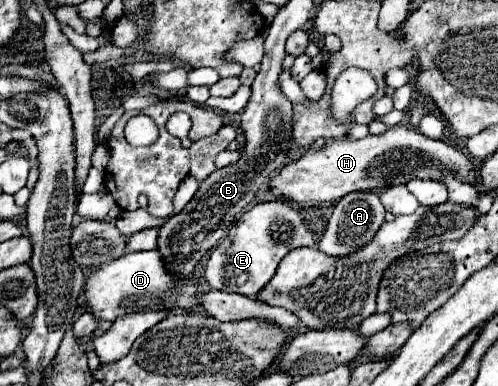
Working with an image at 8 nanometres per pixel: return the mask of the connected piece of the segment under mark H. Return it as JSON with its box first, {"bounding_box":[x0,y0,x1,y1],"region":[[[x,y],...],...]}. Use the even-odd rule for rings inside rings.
{"bounding_box":[270,126,480,204],"region":[[[392,126],[382,136],[366,136],[362,140],[330,140],[324,148],[310,148],[302,158],[284,166],[272,180],[270,192],[276,198],[284,198],[296,204],[304,202],[338,202],[350,192],[380,190],[396,184],[406,184],[412,178],[442,180],[444,174],[454,172],[458,178],[478,184],[480,166],[470,162],[458,148],[442,140],[432,140],[410,126]]]}

